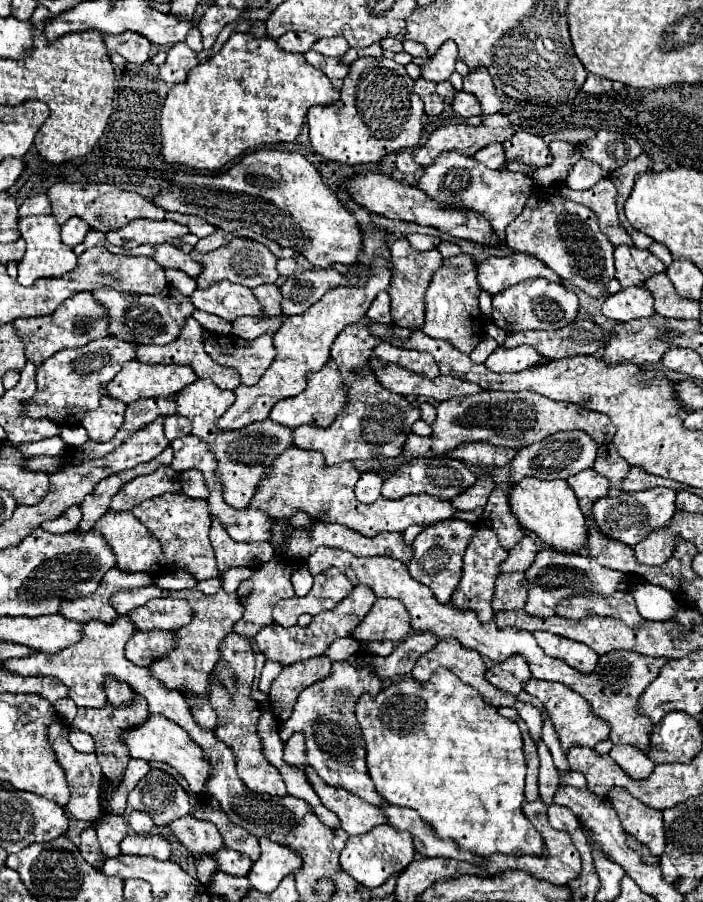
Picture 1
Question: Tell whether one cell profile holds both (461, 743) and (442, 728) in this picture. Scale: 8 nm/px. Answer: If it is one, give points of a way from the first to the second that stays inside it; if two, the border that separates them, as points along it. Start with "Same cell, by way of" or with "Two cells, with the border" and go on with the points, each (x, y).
Same cell, by way of (454, 734)

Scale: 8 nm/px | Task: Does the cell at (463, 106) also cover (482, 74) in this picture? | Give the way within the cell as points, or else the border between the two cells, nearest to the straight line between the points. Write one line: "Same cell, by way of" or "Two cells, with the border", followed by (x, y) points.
Two cells, with the border (463, 90), (466, 93), (471, 93), (472, 95), (476, 96), (476, 99), (478, 99), (478, 101), (480, 102), (480, 107), (482, 108), (481, 116)

